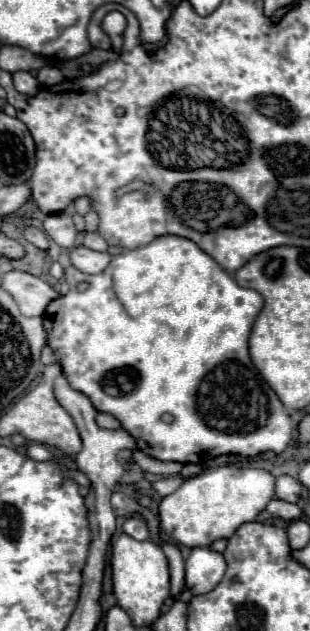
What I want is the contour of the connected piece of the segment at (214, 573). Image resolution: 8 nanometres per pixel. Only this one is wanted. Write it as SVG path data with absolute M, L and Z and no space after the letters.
M196 547L186 559L186 587L192 595L208 593L222 581L224 571L226 561L220 553L208 547Z

